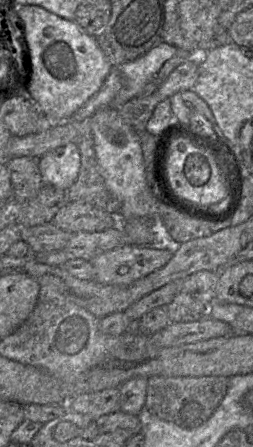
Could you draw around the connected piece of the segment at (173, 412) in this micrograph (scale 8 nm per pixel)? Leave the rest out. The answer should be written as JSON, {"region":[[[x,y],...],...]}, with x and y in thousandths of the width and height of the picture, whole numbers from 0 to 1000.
{"region":[[[652,843],[585,846],[573,911],[625,935],[731,960],[806,949],[858,915],[897,879],[905,843]]]}

